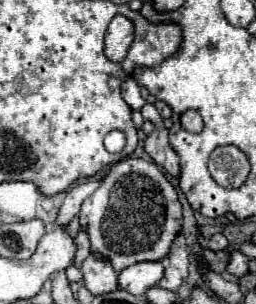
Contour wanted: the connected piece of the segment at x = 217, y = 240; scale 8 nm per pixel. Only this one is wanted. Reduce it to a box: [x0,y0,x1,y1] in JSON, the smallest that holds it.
[198,233,229,251]

